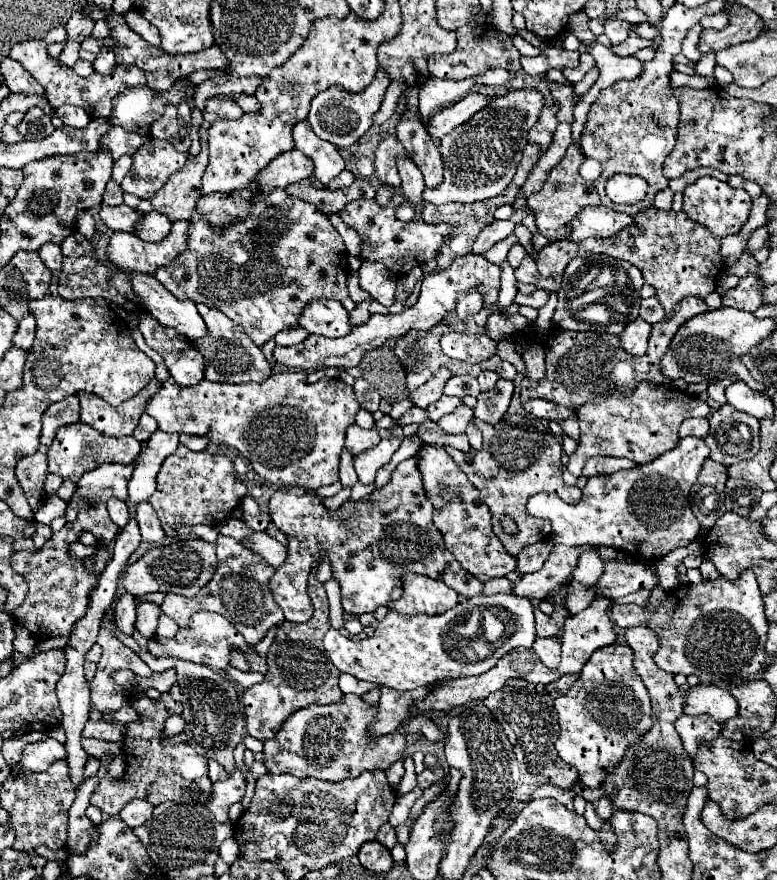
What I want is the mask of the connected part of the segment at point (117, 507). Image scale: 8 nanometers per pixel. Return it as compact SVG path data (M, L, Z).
M110 499L108 503L108 513L110 513L110 519L116 527L124 527L128 523L128 517L130 517L130 511L128 511L128 505L120 499Z

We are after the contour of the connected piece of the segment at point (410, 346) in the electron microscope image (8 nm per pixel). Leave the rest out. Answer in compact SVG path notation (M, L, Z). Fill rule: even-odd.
M448 315L442 323L438 323L438 325L436 325L434 329L430 329L430 331L410 331L410 333L406 333L404 337L400 337L400 339L396 341L394 353L396 353L396 357L400 359L400 363L402 363L404 371L406 371L406 387L408 387L408 391L414 391L414 389L422 387L422 385L434 375L434 371L438 371L440 367L450 369L452 375L478 375L478 373L482 371L480 365L464 365L464 361L452 361L450 357L446 357L446 355L442 353L442 349L440 349L440 337L442 337L446 331L466 331L466 333L478 333L478 335L480 335L480 333L486 333L486 329L480 327L480 325L476 325L474 319L468 319L466 325L464 325L456 315Z

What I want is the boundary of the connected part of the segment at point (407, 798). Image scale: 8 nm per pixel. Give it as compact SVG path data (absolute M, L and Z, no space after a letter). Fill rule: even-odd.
M416 787L416 789L410 791L408 795L398 797L398 801L396 801L394 809L392 809L392 817L390 817L390 823L392 823L394 827L398 827L400 823L406 823L406 819L408 819L408 815L410 815L410 809L412 809L414 801L416 801L420 795L422 795L422 791Z

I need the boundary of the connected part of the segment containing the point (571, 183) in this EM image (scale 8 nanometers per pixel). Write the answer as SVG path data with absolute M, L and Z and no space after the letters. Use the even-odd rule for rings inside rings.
M572 143L566 149L566 155L562 161L550 169L544 185L540 191L532 193L528 197L528 207L536 215L536 229L540 235L544 235L548 241L564 241L570 239L572 233L572 219L586 207L586 205L600 205L600 197L592 183L584 181L578 173L578 167L584 161L584 153L578 143Z

